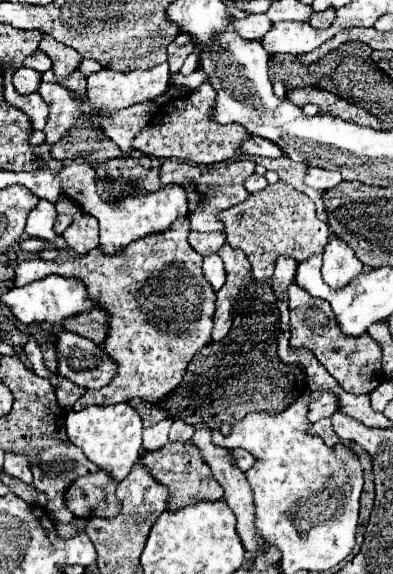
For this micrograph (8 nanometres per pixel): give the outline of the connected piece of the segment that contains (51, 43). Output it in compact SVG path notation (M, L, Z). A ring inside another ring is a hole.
M43 34L43 36L41 36L39 50L43 50L43 52L53 60L53 68L51 68L51 70L53 70L57 76L67 76L67 74L73 72L73 70L77 68L77 64L81 62L81 56L79 56L73 48L69 48L69 46L57 42L57 40L53 40L49 34Z

